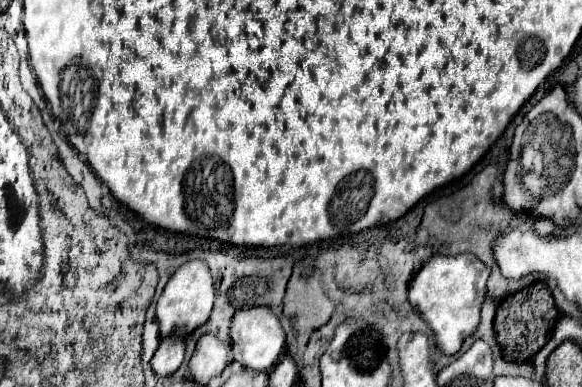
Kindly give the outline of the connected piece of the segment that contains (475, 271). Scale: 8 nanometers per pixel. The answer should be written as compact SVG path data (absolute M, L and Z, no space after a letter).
M469 253L433 255L415 275L409 287L409 303L421 313L435 333L437 347L445 355L461 349L461 343L471 337L479 325L479 311L485 299L485 283L491 269Z

